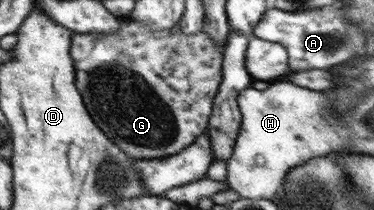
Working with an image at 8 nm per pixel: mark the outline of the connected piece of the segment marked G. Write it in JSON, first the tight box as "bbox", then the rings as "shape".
{"bbox":[70,17,224,159],"shape":[[[126,17],[119,19],[120,28],[112,34],[73,33],[70,56],[76,68],[76,86],[93,122],[104,135],[129,158],[162,159],[178,155],[196,142],[206,131],[213,114],[214,102],[224,78],[224,53],[200,31],[189,34],[153,30]]]}

